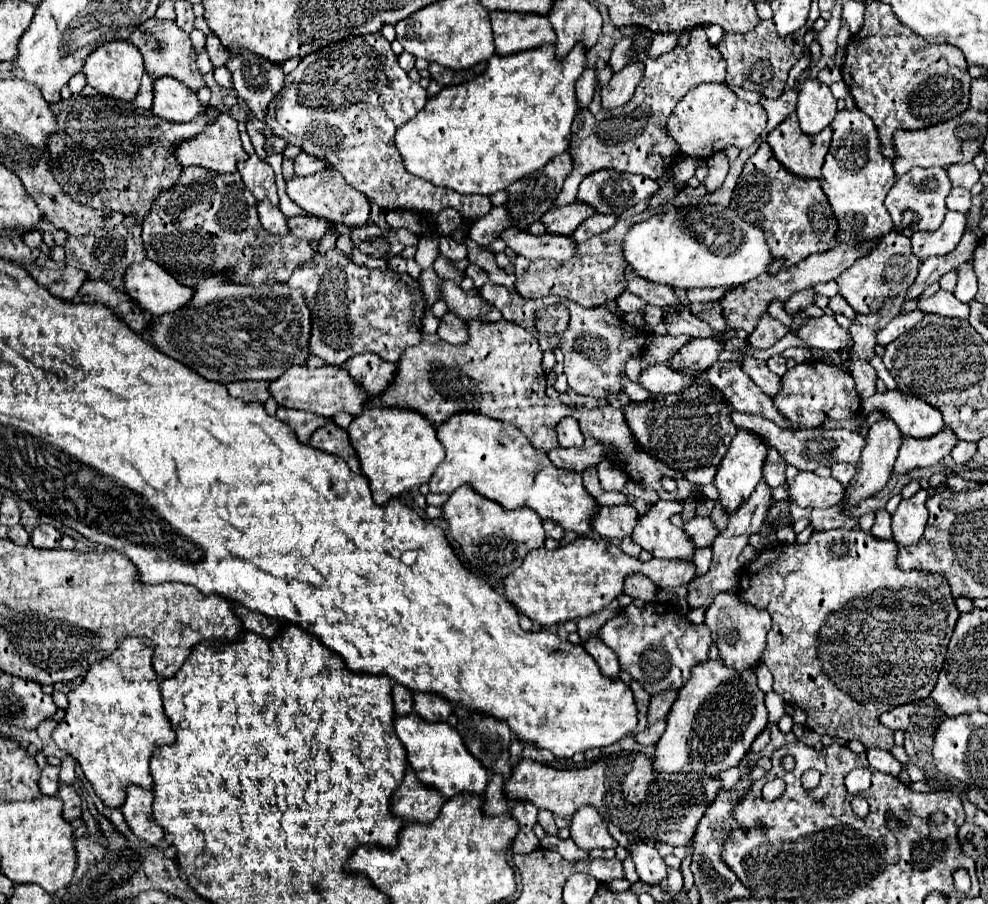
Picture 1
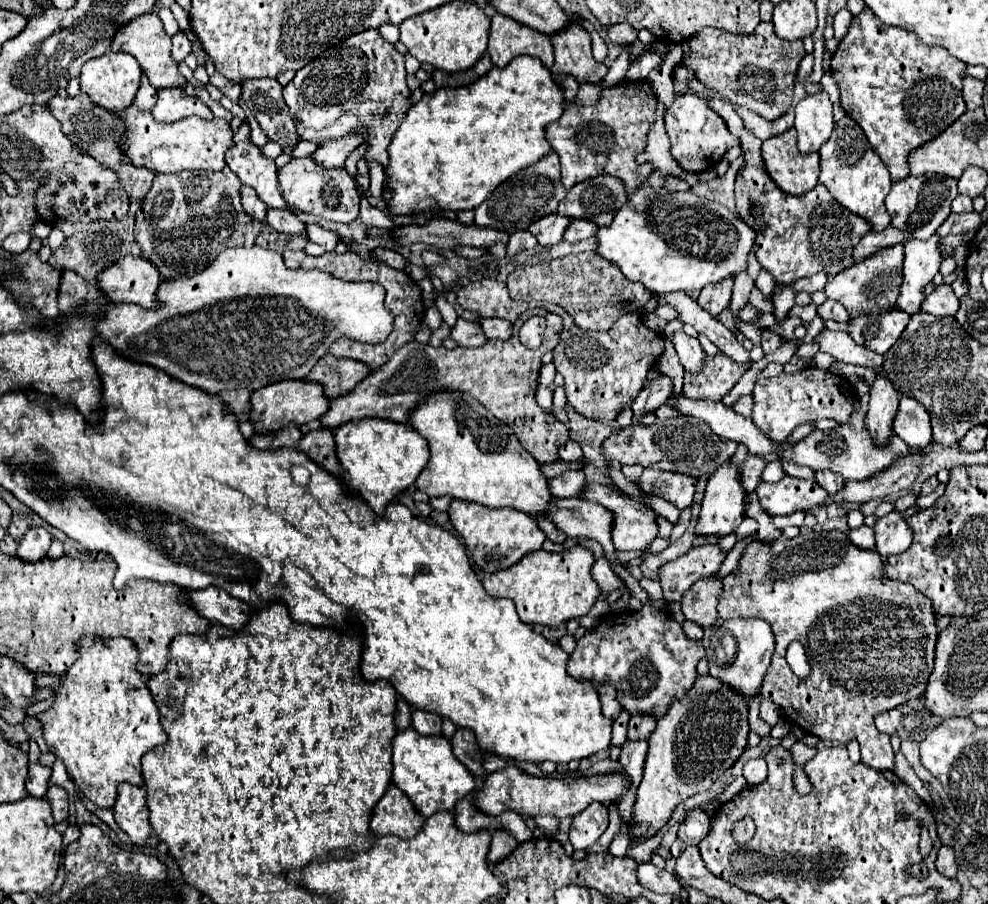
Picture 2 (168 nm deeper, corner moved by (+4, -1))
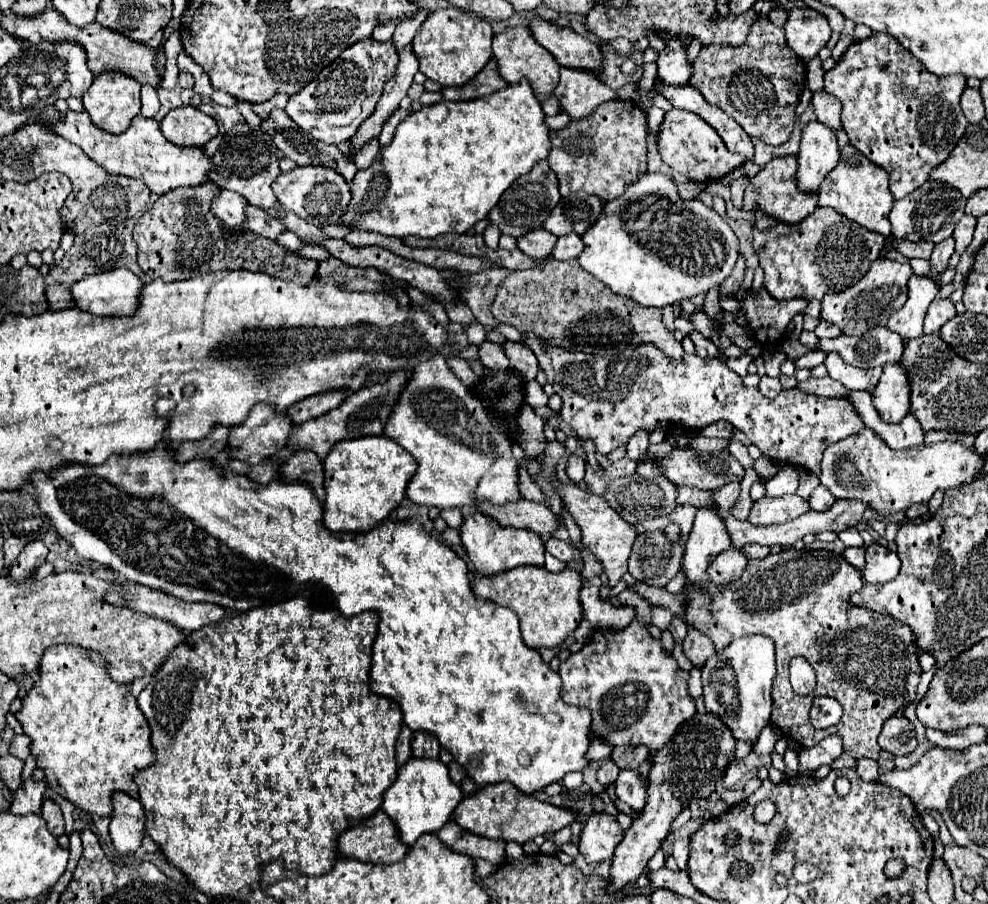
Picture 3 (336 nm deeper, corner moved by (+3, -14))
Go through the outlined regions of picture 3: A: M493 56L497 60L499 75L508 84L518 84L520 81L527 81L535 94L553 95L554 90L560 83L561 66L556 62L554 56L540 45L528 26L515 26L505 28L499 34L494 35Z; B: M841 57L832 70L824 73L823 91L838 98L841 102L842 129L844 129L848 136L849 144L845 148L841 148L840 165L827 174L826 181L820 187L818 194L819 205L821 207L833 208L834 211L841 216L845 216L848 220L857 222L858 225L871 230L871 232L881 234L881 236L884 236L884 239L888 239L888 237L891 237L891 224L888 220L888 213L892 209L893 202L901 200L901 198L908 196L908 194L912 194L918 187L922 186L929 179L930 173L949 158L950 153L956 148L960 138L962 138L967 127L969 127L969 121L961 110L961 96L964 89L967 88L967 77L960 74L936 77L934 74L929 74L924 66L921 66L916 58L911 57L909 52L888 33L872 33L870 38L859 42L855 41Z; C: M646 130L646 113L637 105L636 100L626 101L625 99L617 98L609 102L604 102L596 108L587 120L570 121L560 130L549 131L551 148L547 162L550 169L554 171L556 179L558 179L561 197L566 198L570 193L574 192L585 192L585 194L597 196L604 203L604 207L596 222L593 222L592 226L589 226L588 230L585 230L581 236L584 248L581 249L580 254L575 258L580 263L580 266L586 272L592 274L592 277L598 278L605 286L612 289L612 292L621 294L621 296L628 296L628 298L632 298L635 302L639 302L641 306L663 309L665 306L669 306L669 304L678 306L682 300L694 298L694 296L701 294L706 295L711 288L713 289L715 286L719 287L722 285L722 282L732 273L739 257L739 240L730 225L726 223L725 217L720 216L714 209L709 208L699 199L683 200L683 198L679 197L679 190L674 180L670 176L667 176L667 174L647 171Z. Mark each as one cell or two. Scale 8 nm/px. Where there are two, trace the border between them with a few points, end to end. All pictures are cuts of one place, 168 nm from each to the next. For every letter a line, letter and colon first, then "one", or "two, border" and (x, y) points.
A: one
B: two, border (849, 144), (853, 145), (865, 157), (879, 165), (887, 173), (889, 191), (895, 199)
C: two, border (647, 171), (643, 171), (619, 196), (604, 203)

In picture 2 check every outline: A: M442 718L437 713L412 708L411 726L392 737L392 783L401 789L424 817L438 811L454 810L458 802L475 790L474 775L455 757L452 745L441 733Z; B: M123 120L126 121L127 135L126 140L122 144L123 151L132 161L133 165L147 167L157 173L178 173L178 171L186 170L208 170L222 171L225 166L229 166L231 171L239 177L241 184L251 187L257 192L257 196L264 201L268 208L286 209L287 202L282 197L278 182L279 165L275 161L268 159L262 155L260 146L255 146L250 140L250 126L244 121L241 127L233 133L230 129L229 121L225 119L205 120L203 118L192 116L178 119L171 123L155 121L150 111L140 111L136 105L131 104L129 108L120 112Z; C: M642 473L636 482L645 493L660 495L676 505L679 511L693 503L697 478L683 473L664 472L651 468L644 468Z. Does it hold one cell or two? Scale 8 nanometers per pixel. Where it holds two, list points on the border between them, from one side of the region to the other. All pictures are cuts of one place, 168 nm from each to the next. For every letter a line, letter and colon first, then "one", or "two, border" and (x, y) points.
A: two, border (411, 726), (423, 734), (440, 734)
B: two, border (234, 133), (232, 135), (232, 145), (224, 156), (227, 165)
C: one

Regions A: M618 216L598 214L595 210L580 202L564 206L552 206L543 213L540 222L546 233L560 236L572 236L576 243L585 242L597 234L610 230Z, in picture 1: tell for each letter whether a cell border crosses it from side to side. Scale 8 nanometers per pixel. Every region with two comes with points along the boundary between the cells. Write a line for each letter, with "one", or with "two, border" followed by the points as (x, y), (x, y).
A: two, border (595, 213), (587, 217), (572, 232), (572, 235)

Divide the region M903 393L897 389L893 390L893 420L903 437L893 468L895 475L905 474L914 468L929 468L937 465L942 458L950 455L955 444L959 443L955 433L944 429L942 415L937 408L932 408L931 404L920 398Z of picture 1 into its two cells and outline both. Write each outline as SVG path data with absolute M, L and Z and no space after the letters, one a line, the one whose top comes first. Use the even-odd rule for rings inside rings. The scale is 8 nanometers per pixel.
M893 390L893 420L902 437L931 438L944 430L942 415L937 408L915 396Z
M949 429L941 430L931 438L912 438L904 436L897 461L894 465L894 474L900 475L914 468L929 468L950 455L959 439Z

